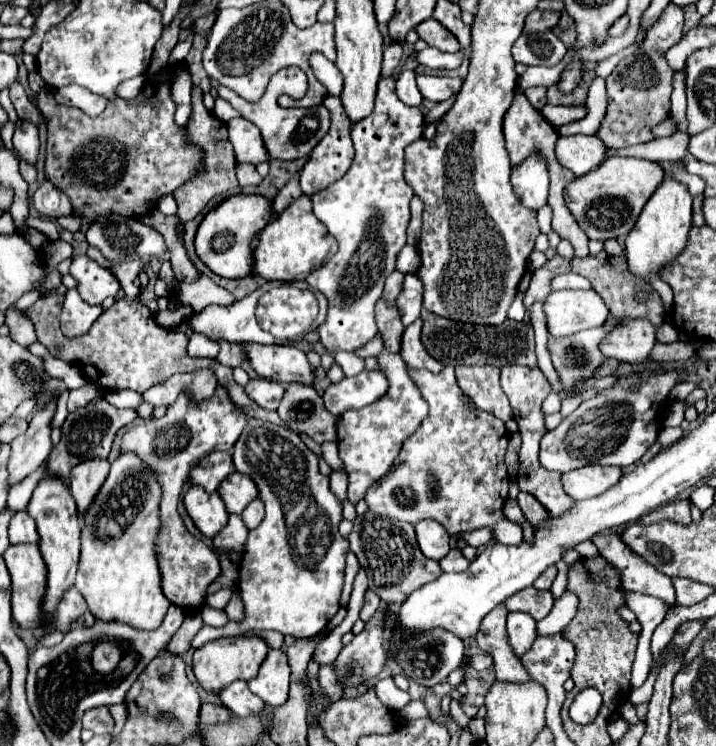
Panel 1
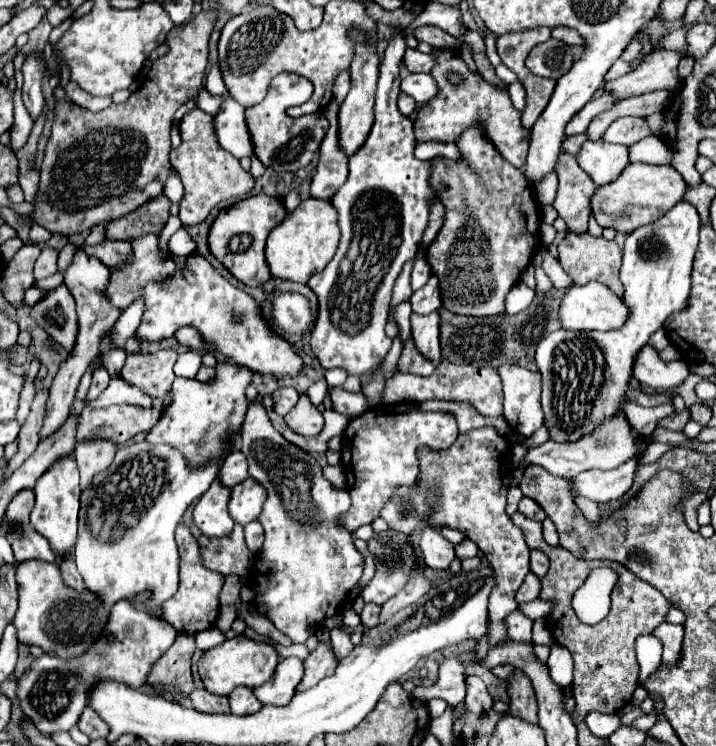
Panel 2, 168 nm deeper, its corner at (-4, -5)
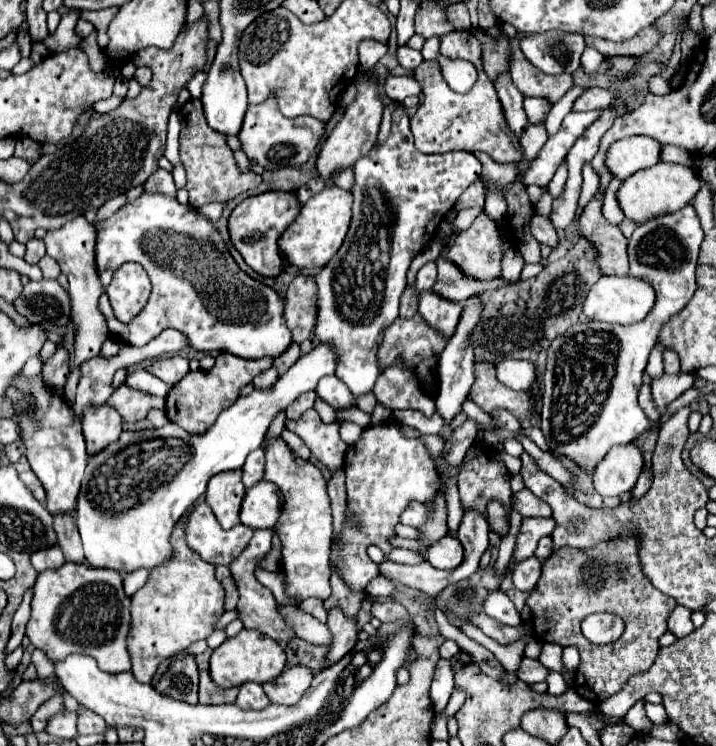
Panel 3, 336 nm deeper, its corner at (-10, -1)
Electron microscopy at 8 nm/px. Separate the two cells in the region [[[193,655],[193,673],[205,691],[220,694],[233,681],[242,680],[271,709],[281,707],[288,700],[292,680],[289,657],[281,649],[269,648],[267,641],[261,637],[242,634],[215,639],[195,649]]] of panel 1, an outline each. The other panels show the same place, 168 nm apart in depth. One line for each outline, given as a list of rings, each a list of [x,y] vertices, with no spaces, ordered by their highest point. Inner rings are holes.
[[[245,634],[208,641],[193,653],[193,673],[205,691],[220,694],[222,689],[231,685],[233,681],[247,682],[256,678],[262,663],[266,660],[268,650],[269,644],[263,638]]]
[[[269,648],[257,677],[247,681],[247,685],[269,708],[281,707],[288,700],[291,673],[287,653],[281,649]]]

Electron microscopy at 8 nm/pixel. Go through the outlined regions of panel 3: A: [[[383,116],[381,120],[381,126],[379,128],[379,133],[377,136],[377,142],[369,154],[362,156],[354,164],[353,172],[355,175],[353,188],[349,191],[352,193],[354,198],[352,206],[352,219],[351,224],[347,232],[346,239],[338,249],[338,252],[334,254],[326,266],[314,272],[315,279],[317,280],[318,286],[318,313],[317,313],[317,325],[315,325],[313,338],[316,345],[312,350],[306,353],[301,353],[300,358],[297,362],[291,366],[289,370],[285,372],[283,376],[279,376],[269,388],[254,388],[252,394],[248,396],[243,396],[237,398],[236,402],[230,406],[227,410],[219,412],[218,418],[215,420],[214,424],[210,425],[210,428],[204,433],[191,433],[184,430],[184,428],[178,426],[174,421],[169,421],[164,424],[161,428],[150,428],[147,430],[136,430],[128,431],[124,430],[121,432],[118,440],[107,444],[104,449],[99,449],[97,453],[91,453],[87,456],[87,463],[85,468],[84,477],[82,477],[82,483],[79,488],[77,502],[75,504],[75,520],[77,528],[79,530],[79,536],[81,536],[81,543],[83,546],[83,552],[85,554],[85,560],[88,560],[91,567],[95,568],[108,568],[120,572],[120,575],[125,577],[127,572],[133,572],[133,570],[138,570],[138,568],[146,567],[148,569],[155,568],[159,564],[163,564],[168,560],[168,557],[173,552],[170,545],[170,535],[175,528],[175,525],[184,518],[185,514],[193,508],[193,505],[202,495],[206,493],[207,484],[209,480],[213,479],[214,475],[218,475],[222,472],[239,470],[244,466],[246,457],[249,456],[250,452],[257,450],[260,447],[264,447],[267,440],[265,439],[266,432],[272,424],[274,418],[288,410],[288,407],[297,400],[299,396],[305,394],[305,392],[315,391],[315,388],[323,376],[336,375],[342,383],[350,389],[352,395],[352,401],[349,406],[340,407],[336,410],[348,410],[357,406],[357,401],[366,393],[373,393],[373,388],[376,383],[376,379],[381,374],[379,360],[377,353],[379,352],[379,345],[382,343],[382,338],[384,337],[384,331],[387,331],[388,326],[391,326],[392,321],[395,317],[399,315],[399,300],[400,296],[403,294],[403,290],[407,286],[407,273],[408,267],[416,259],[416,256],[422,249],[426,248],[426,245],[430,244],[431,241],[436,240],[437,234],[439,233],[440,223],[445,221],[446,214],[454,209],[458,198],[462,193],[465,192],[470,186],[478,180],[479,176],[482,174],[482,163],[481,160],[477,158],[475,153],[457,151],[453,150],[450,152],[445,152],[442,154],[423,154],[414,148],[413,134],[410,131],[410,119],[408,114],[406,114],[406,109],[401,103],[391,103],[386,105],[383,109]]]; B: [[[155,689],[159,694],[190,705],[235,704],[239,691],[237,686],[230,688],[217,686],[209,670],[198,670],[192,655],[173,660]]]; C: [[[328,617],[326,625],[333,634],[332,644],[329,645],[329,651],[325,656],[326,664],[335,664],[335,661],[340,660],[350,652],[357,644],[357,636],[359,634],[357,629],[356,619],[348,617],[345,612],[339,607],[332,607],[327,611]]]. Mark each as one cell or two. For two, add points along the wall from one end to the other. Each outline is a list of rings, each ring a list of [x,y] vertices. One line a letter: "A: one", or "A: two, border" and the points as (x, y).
A: two, border (316, 343), (329, 342), (336, 350), (337, 363), (335, 374)
B: two, border (199, 670), (198, 686), (199, 702)
C: one

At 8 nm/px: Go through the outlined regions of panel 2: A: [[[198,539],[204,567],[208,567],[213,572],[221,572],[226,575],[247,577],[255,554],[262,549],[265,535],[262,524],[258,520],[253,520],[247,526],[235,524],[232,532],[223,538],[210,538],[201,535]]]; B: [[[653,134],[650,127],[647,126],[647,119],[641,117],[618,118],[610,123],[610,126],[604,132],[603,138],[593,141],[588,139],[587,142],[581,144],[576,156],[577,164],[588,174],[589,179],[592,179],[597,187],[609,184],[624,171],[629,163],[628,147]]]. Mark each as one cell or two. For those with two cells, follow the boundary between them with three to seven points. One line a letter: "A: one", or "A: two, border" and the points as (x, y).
A: two, border (243, 527), (245, 545), (254, 555)
B: two, border (602, 138), (610, 142), (621, 143), (627, 147)

